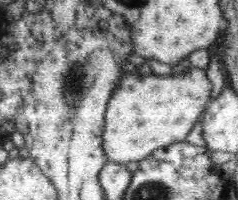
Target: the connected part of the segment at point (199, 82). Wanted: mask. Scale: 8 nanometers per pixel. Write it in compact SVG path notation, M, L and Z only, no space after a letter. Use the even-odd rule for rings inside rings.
M191 67L186 72L170 73L165 76L157 76L152 73L147 76L124 73L119 81L119 87L111 93L111 99L105 109L105 126L103 131L103 150L107 155L108 162L128 164L139 162L157 149L167 148L179 141L184 141L191 132L201 113L211 100L211 81L207 78L206 71Z

